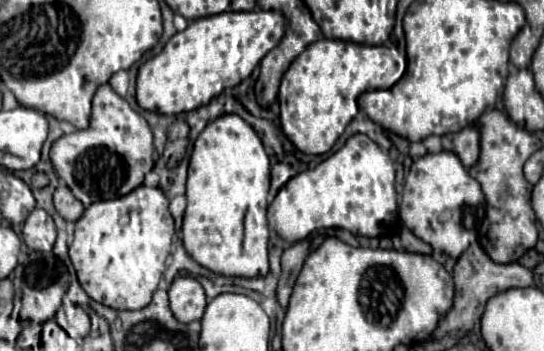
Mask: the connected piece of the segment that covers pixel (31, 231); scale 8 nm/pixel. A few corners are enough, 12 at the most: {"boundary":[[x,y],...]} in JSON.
{"boundary":[[34,208],[22,236],[30,250],[50,252],[56,240],[52,216]]}

